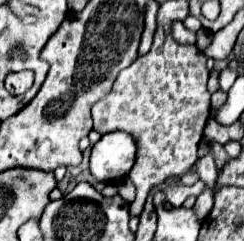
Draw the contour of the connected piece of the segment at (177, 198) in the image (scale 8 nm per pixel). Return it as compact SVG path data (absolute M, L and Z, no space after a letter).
M202 181L190 185L190 187L182 185L182 183L174 183L166 189L166 199L170 205L182 205L188 197L198 197L202 193L202 189L204 189Z

